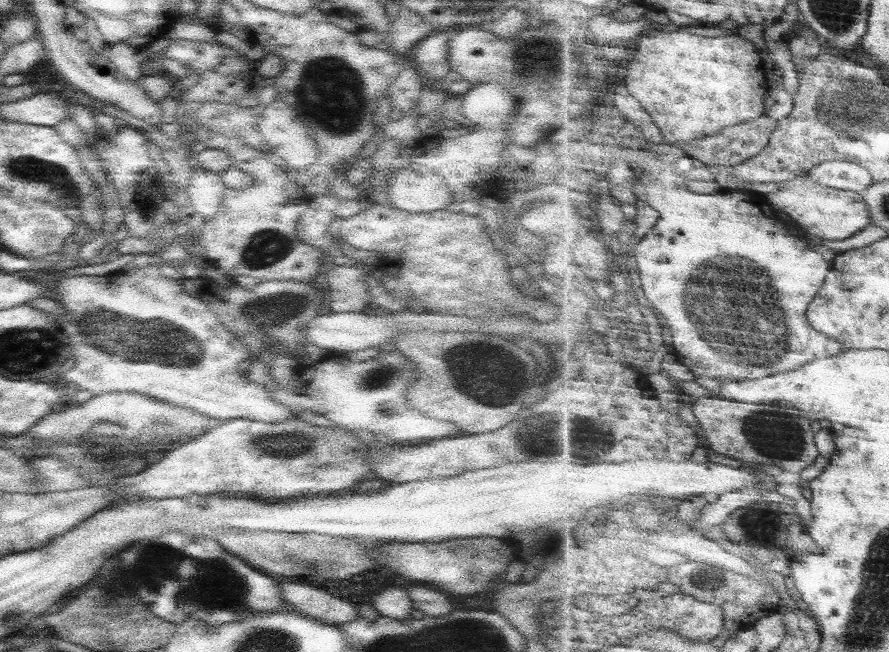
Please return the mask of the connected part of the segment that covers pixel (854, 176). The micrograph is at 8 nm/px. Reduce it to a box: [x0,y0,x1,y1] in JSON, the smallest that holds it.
[809,160,871,192]

